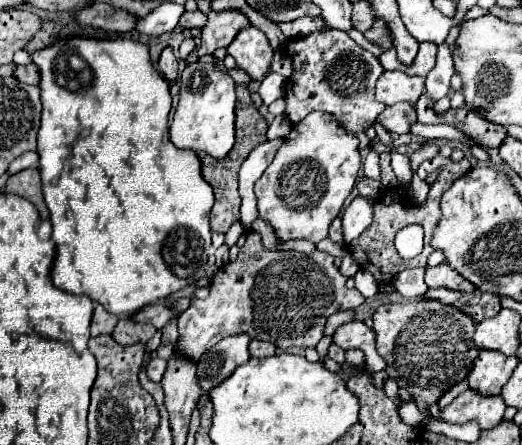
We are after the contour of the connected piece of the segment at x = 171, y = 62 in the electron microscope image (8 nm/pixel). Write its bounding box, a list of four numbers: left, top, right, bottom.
[157,47,177,81]

